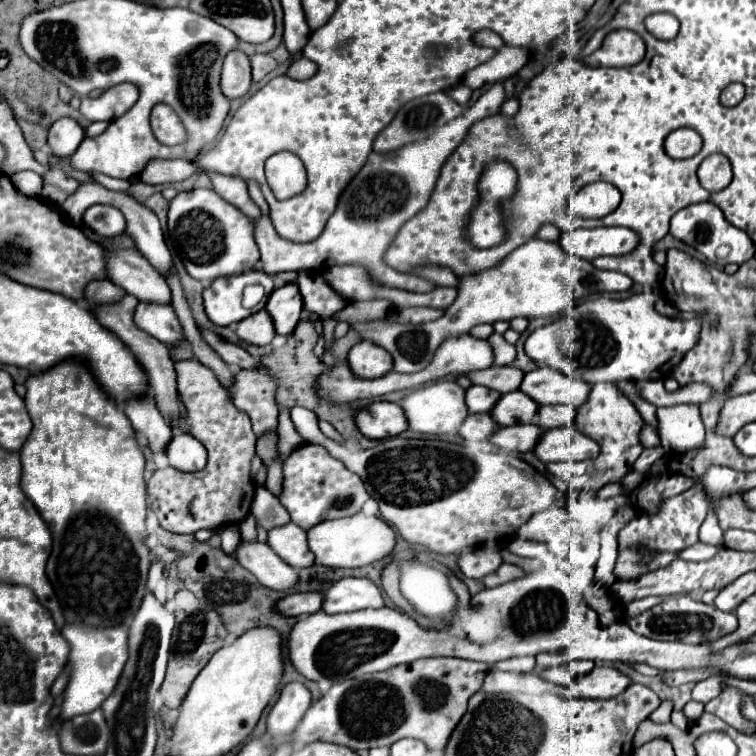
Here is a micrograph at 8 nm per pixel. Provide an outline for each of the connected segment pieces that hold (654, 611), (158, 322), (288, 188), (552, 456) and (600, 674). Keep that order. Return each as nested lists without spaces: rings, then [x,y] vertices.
[[[678,595],[678,597],[666,597],[656,607],[640,613],[638,617],[632,617],[628,621],[628,627],[632,627],[636,633],[648,637],[648,639],[660,639],[660,641],[682,641],[688,645],[698,645],[704,641],[716,641],[732,631],[736,631],[736,615],[734,613],[720,613],[716,607],[706,605],[702,601],[694,601],[690,595]]]
[[[140,301],[136,305],[134,323],[138,329],[146,331],[148,335],[160,339],[166,345],[184,343],[182,327],[172,305],[154,305],[154,303]]]
[[[276,153],[268,158],[265,175],[274,197],[280,201],[298,195],[307,185],[304,164],[294,153]]]
[[[572,425],[550,429],[542,435],[534,449],[536,457],[544,463],[550,461],[584,461],[600,455],[600,445]]]
[[[594,667],[590,673],[576,677],[572,695],[580,699],[610,699],[620,695],[630,685],[630,679],[612,667]]]

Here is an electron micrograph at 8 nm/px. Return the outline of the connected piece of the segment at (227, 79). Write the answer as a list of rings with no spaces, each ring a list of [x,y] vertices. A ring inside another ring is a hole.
[[[236,49],[230,51],[224,59],[224,67],[220,75],[220,89],[224,97],[228,99],[244,97],[250,89],[250,83],[252,83],[252,69],[250,69],[248,55]]]

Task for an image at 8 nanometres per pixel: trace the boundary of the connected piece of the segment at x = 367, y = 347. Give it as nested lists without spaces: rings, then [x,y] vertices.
[[[372,341],[356,343],[348,353],[348,363],[356,377],[382,377],[392,369],[392,355]]]

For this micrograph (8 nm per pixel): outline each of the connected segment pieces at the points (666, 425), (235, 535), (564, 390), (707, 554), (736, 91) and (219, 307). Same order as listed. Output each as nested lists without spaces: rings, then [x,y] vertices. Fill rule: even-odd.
[[[698,405],[660,407],[656,419],[660,443],[668,455],[686,453],[704,443],[704,425]]]
[[[226,525],[219,529],[218,536],[221,542],[221,549],[228,555],[236,553],[236,547],[240,543],[240,531],[238,525]]]
[[[540,367],[526,373],[520,389],[540,405],[566,403],[574,409],[584,405],[590,393],[590,385],[586,381],[574,381],[550,367]]]
[[[696,543],[684,551],[680,551],[680,559],[690,559],[690,561],[706,561],[706,559],[712,559],[714,555],[718,553],[716,547],[710,547],[710,545],[702,545],[702,543]]]
[[[732,83],[728,85],[722,95],[720,95],[720,103],[726,107],[736,107],[740,101],[744,99],[744,87],[740,83]]]
[[[246,271],[240,275],[214,279],[212,285],[204,291],[204,307],[210,321],[214,325],[232,325],[252,315],[252,309],[242,307],[242,289],[254,283],[262,285],[266,295],[274,291],[272,275],[264,271]]]

